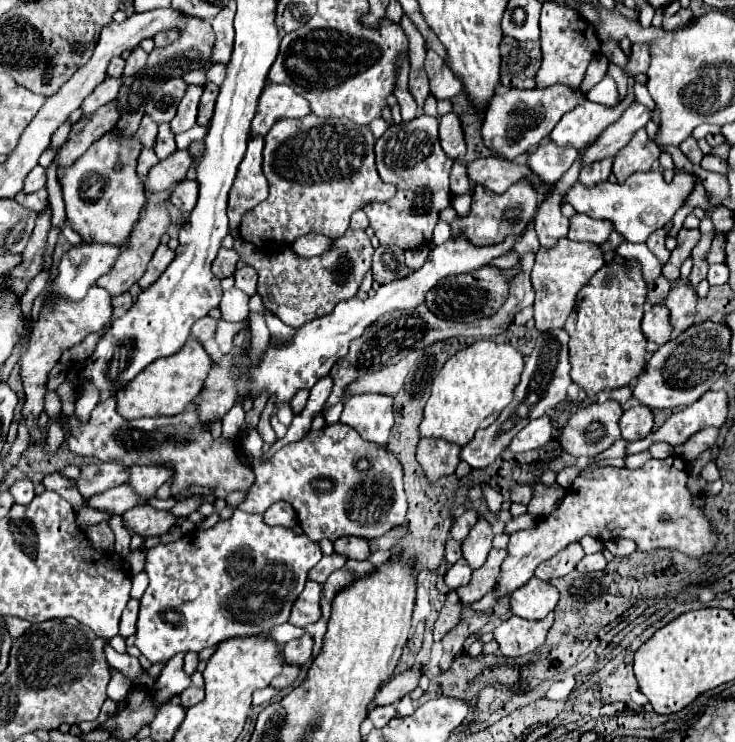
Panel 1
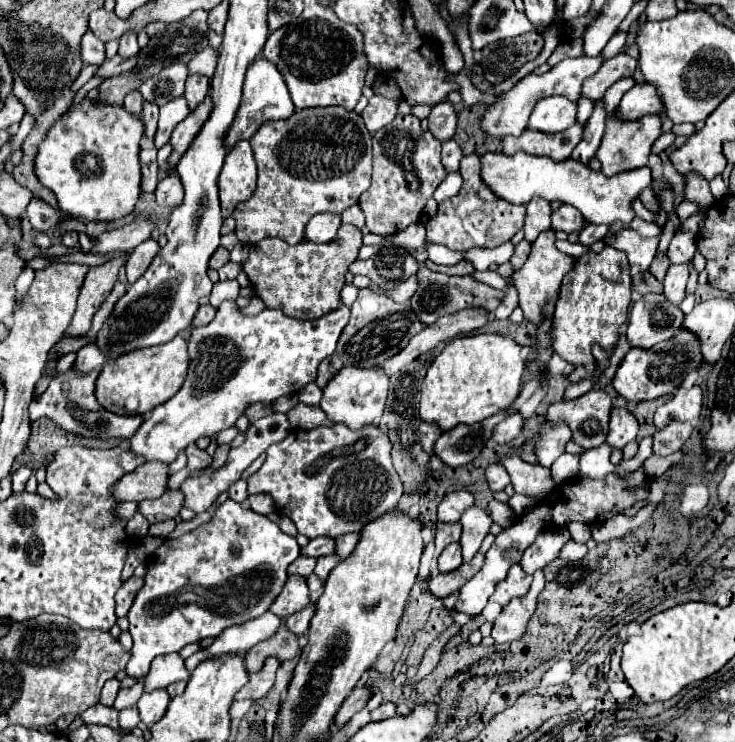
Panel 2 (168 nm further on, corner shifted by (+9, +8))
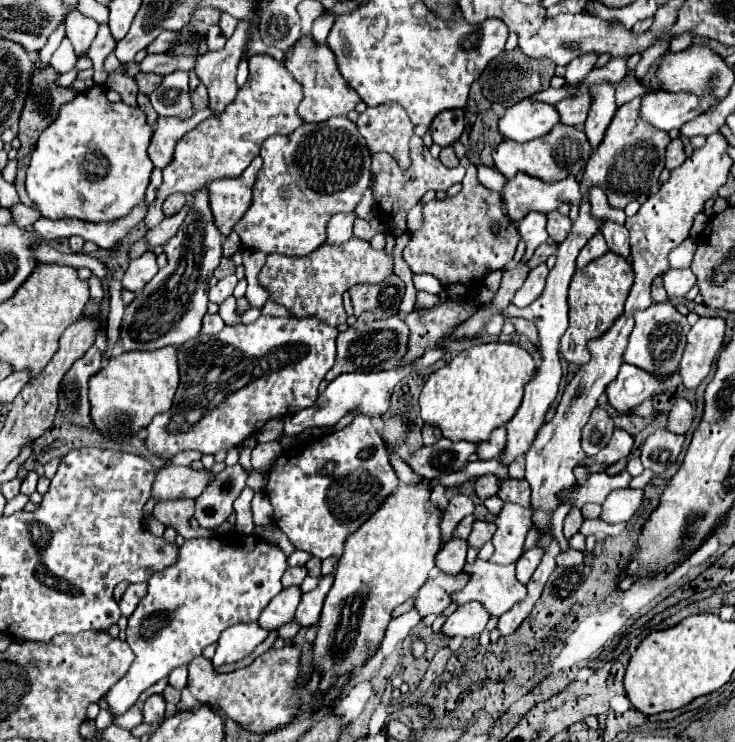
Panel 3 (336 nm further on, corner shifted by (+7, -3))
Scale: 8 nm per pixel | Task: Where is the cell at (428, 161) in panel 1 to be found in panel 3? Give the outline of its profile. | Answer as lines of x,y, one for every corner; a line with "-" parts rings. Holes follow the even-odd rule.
412,136
410,140
410,156
412,156
412,166
408,170
400,170
398,164
384,164
384,152
380,154
374,154
372,156
372,172
374,172
374,200
376,200
376,206
380,210
380,216
384,218
384,222
388,222
390,214
394,214
396,210
410,210
412,206
418,204
418,200
428,192
428,190
447,191
452,184
462,182
464,178
464,166
456,166
455,168
447,168
440,164
440,160
434,160
430,156
430,150
424,148
422,144
422,138
420,136

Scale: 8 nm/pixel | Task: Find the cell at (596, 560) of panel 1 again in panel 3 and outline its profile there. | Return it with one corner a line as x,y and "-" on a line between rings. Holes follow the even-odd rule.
568,548
568,550
564,550
564,552
558,554
556,564
566,568
566,566
578,566
578,564
582,564
582,560
584,560
584,554
582,552
578,552
574,548

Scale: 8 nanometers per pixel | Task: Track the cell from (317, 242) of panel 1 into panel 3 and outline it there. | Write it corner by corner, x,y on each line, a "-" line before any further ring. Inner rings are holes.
342,212
330,218
328,222
328,240
330,244
342,244
352,238
352,226
356,220
356,212

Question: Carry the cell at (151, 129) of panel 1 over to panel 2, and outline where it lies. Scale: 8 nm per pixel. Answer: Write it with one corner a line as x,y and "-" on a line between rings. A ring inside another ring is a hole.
132,91
124,99
124,109
128,109
128,113
132,113
132,115
140,115
142,113
142,103
144,103
144,99
142,99
140,91

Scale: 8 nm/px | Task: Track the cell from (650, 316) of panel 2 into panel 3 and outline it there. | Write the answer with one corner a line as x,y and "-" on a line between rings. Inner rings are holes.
670,302
664,304
652,304
646,310
640,310
634,314
636,326
630,334
628,348
622,356
626,364
632,364
636,368
642,368
650,372
652,376
660,378
670,378
680,372
680,358
686,346
686,334
690,330
690,324
686,316
682,316

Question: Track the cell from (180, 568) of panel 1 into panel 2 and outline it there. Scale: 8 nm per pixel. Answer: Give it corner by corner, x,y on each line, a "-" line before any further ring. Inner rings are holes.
224,501
212,519
178,539
164,541
148,559
144,585
138,591
130,613
130,635
134,639
132,655
126,665
130,677
144,677
150,663
158,655
180,651
188,643
200,643
206,637
218,637
224,629
264,615
276,601
288,581
288,565
300,557
300,545
294,537
286,535
266,515
254,513
238,501

